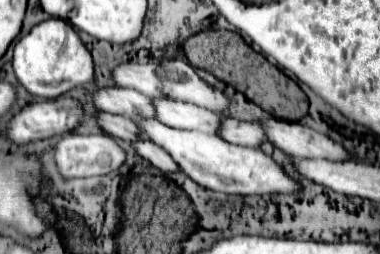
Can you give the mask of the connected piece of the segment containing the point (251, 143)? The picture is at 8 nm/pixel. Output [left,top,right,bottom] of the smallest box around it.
[220,119,266,147]

